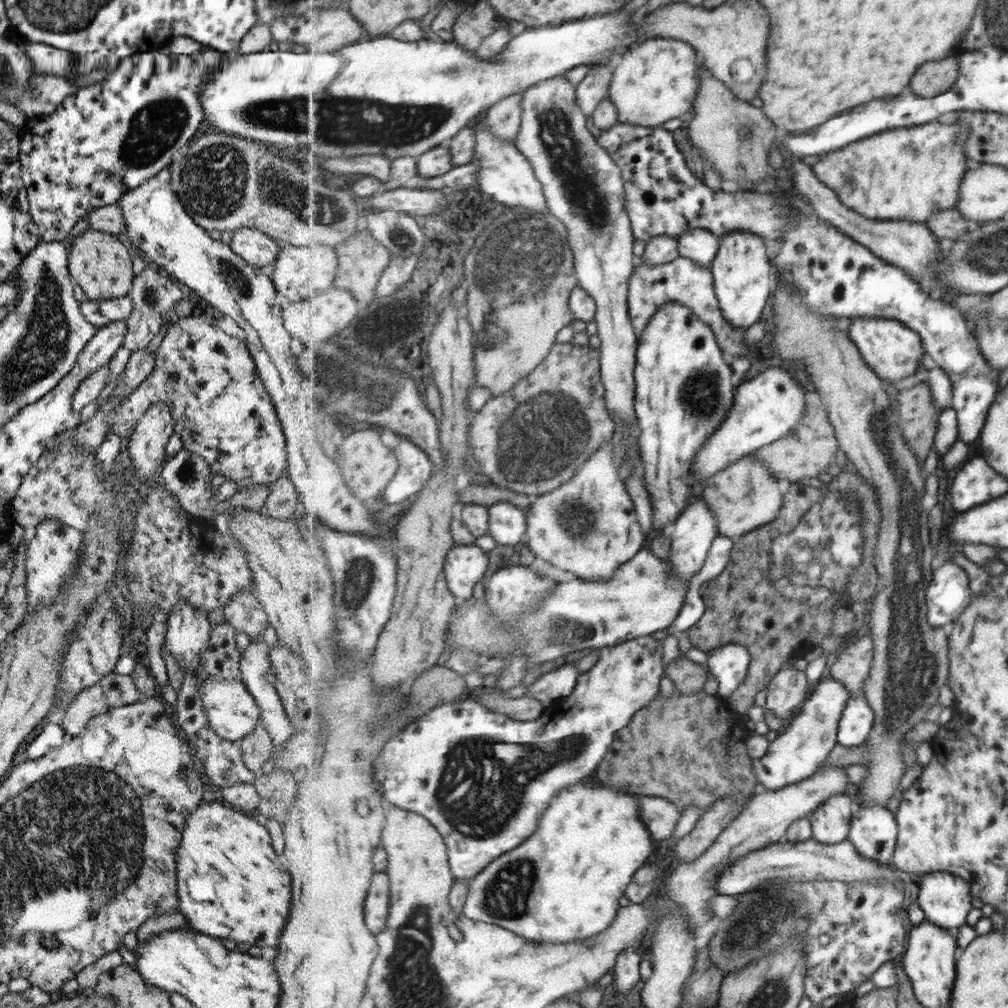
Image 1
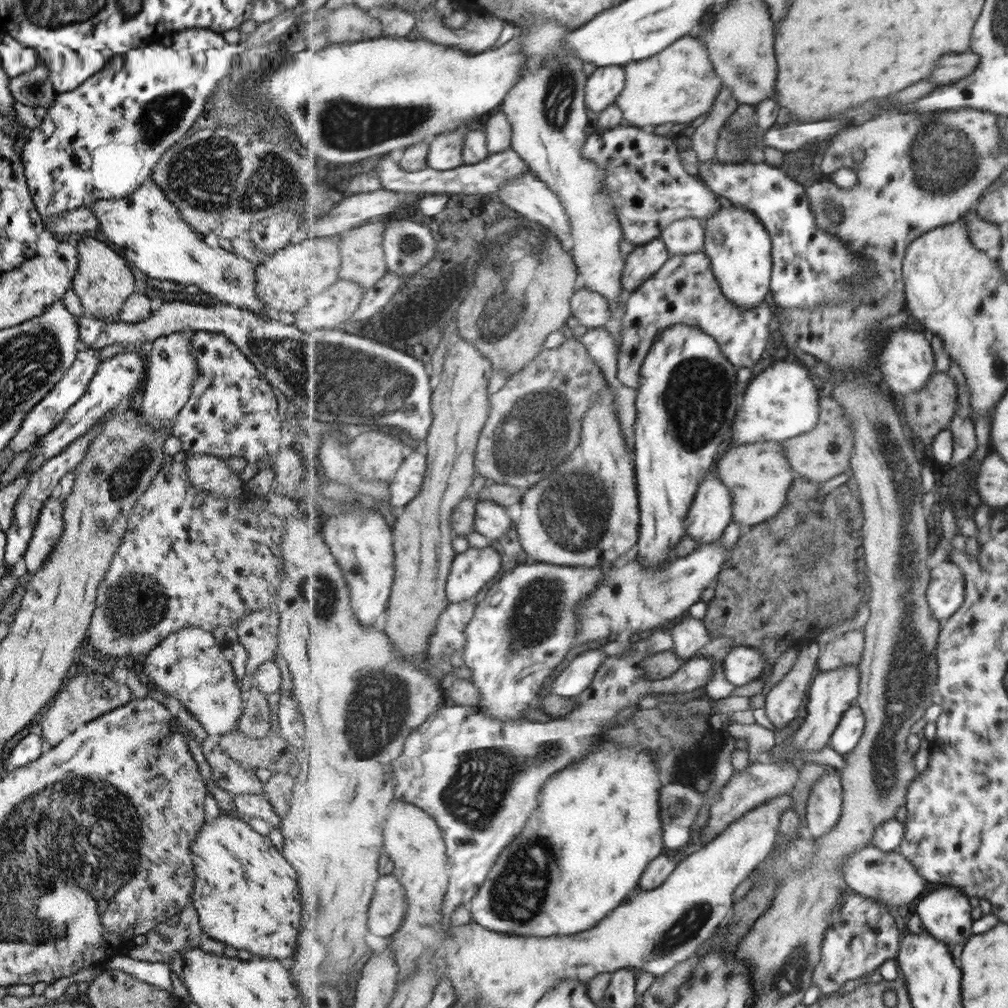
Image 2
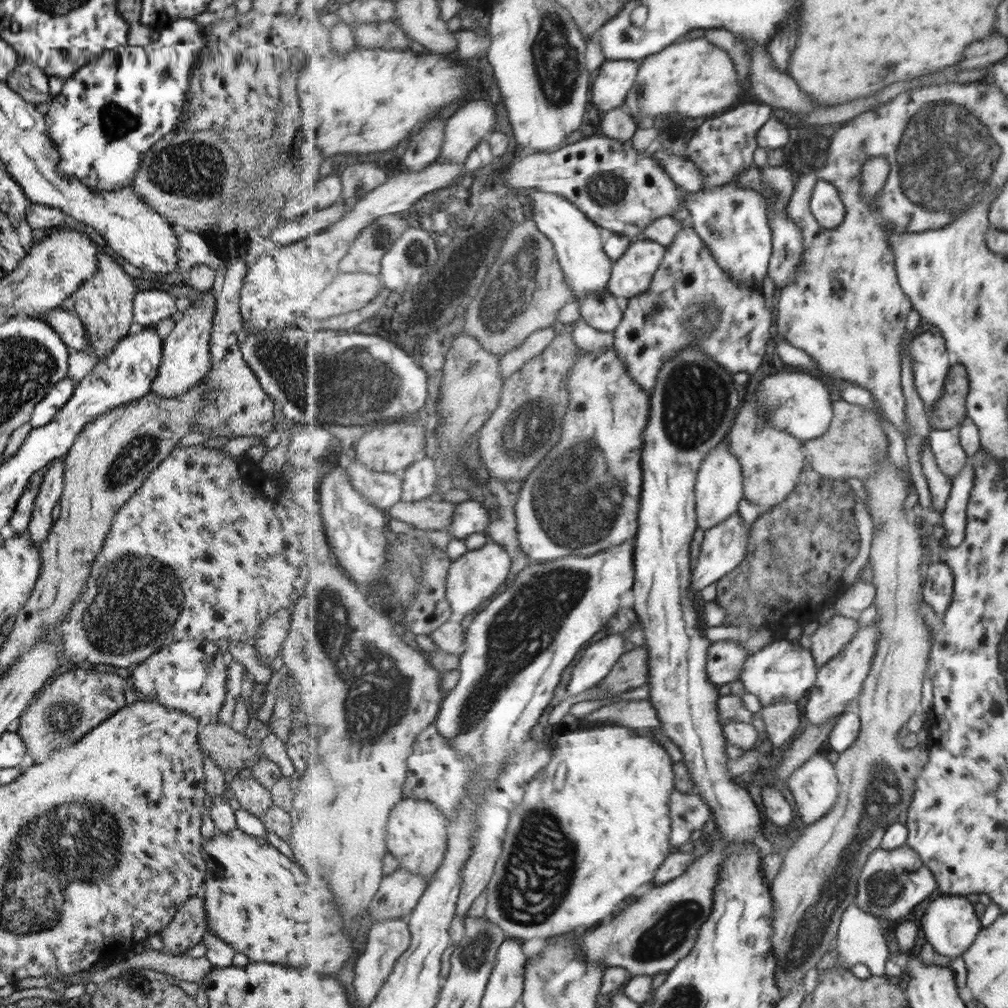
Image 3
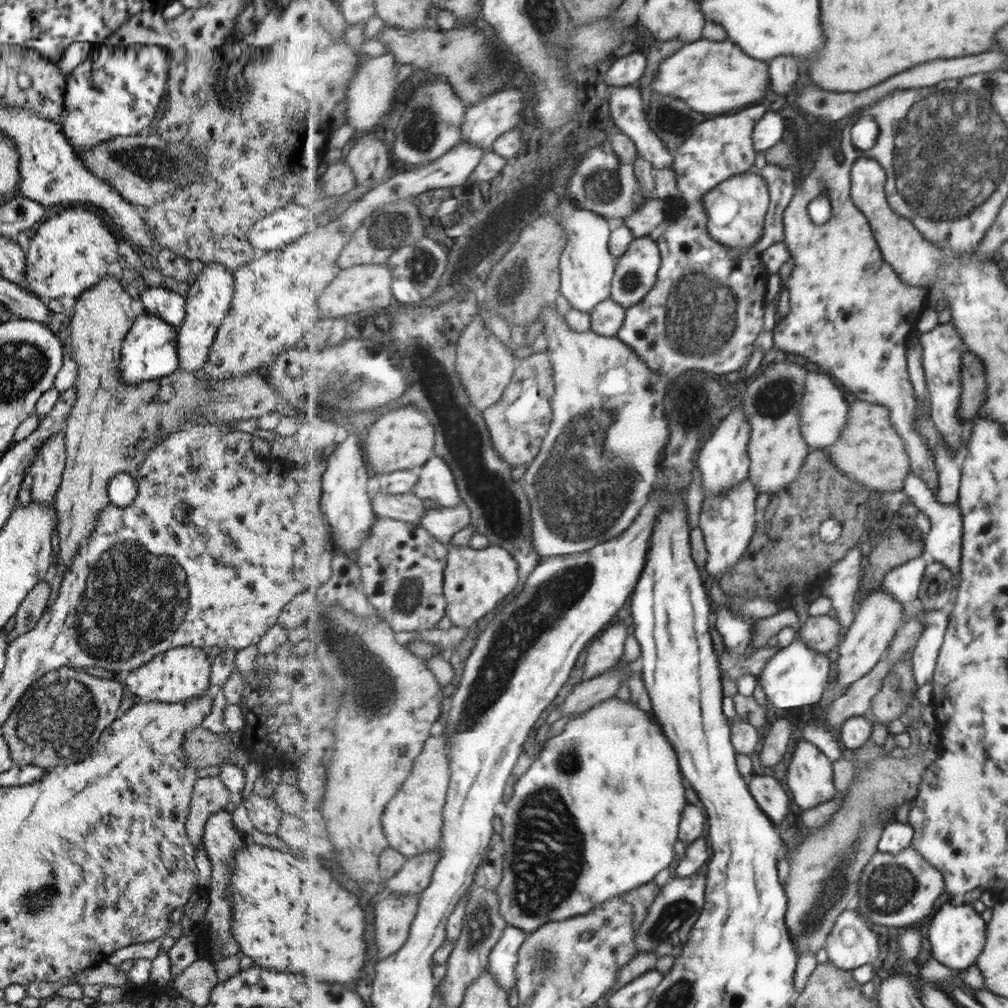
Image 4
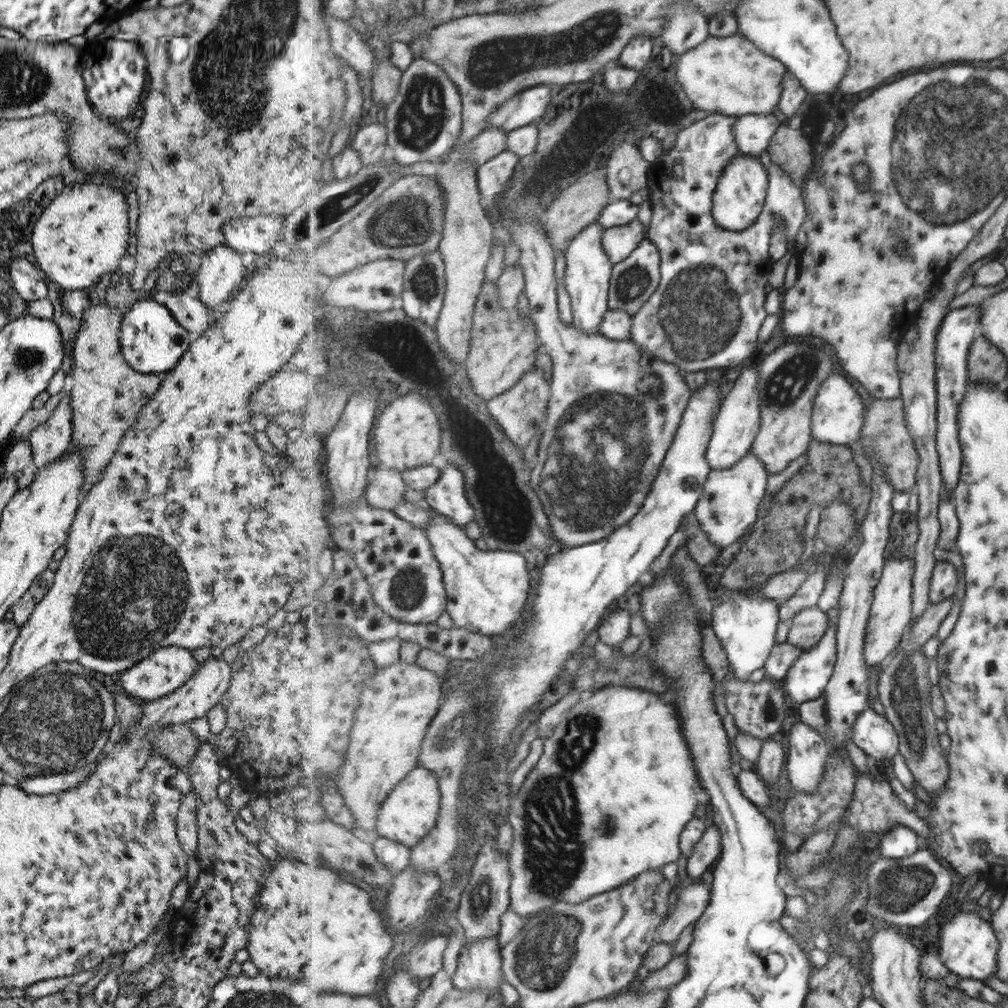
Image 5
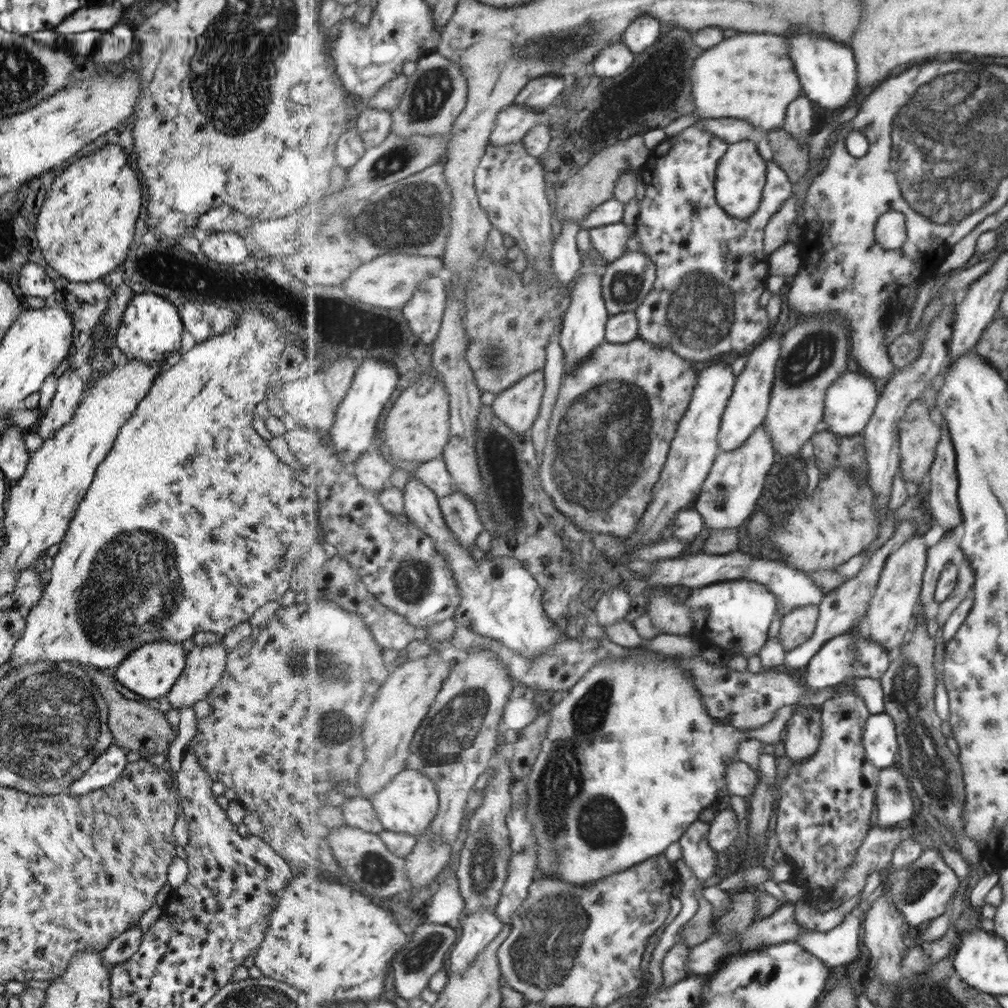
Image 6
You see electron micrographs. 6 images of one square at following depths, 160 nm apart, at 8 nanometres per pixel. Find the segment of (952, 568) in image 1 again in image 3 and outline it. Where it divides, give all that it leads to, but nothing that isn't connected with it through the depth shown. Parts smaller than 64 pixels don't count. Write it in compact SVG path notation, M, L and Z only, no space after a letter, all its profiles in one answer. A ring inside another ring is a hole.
M933 559L926 566L926 579L923 583L923 597L943 616L954 597L955 575L947 564Z

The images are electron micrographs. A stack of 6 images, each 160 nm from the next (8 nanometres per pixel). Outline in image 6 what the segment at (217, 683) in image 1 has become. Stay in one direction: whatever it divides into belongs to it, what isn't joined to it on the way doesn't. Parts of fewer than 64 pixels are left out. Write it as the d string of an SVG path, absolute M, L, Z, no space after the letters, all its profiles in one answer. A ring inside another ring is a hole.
M147 641L127 654L111 672L115 672L115 680L131 692L149 700L153 698L160 700L167 694L175 680L181 676L184 662L185 652L181 649L179 642Z

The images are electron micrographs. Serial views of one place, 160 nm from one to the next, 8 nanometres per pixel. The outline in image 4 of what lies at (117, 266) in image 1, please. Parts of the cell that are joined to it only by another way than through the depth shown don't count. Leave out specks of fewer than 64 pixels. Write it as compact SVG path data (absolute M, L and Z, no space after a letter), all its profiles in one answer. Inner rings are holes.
M106 275L96 285L83 291L75 298L73 315L70 317L70 332L68 344L72 348L72 359L78 368L75 377L75 402L67 416L67 424L63 432L65 449L65 466L60 485L54 496L53 508L56 510L56 536L59 539L57 561L65 568L70 567L78 546L89 538L98 512L110 504L107 496L107 484L115 474L130 474L133 476L141 462L145 460L147 451L159 440L169 434L179 432L187 422L195 422L205 426L207 422L228 424L238 419L257 419L278 409L279 391L261 374L234 376L222 378L215 382L204 382L194 373L173 371L166 377L137 385L125 384L118 375L120 346L127 330L134 321L135 314L131 311L131 300L124 293L118 279Z

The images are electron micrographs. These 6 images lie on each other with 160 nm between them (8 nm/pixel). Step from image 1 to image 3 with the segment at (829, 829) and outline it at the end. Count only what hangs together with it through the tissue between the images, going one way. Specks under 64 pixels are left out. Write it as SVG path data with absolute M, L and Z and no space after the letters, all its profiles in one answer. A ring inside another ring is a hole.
M821 749L793 772L792 776L788 778L788 788L794 796L801 820L807 826L813 825L817 821L821 821L838 804L840 782L837 766L835 763L829 762L825 750Z

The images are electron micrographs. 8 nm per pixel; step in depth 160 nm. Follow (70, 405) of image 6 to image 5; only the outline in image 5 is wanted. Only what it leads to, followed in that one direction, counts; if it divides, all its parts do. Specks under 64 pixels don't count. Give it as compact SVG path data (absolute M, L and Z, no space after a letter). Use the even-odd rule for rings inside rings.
M65 395L57 401L51 416L43 424L35 426L27 437L32 450L31 469L41 470L63 458L63 453L70 446L70 435L71 408L69 397Z

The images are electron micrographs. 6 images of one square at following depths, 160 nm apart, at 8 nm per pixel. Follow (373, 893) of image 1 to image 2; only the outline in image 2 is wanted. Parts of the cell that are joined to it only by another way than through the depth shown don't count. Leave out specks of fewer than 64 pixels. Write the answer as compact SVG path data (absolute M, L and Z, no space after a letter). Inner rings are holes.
M382 875L370 905L370 932L377 937L391 938L401 928L407 911L409 902L403 884L397 876Z

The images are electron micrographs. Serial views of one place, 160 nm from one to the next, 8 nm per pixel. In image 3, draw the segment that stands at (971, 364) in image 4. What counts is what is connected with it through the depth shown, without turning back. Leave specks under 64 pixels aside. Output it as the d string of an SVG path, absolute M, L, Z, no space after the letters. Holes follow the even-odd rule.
M954 361L943 398L928 412L931 426L939 430L960 428L968 417L966 405L970 390L971 381L966 366Z

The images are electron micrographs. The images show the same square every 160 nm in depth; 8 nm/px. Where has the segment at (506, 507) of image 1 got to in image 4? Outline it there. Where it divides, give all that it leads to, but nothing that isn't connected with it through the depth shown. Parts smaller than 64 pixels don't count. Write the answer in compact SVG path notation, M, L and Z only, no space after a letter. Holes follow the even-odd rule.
M469 506L435 507L429 509L420 520L420 526L430 531L441 543L448 544L460 530L472 524L472 514Z

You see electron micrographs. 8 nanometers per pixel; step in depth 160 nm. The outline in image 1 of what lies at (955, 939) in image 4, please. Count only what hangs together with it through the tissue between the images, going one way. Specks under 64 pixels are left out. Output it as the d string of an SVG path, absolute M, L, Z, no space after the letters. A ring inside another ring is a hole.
M947 872L925 873L920 883L918 902L926 921L956 931L967 925L975 902L971 902L971 884Z

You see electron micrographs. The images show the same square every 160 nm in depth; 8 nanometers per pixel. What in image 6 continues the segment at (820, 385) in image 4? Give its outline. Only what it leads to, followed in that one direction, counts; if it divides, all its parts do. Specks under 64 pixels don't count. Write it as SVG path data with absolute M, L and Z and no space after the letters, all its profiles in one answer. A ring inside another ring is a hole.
M849 371L838 378L827 391L823 427L830 432L839 434L839 436L857 436L857 434L864 433L867 424L873 417L873 412L878 409L879 390L877 390L877 382L873 377L862 374L861 371Z

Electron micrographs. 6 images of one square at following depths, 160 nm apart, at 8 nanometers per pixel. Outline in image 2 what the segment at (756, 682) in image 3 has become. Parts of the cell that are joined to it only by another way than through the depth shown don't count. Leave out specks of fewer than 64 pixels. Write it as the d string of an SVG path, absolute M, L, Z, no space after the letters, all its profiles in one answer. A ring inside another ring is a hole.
M733 647L721 662L725 678L736 686L747 686L757 678L765 677L768 662L764 654L753 647Z

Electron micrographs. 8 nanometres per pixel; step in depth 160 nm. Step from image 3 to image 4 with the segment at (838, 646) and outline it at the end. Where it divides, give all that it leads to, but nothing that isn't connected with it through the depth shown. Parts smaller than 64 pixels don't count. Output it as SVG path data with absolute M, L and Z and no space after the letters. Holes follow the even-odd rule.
M808 615L804 625L799 629L799 635L808 647L826 655L835 648L839 634L841 634L839 620L828 615Z

